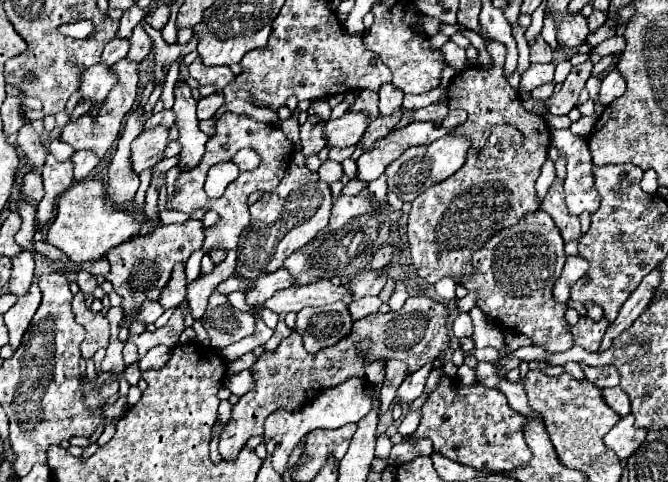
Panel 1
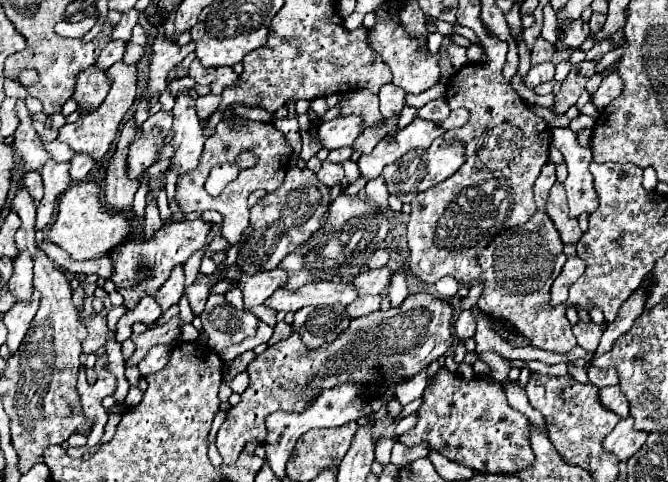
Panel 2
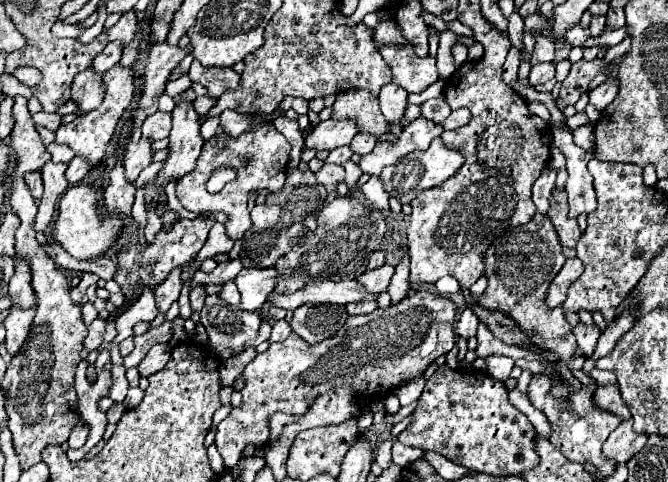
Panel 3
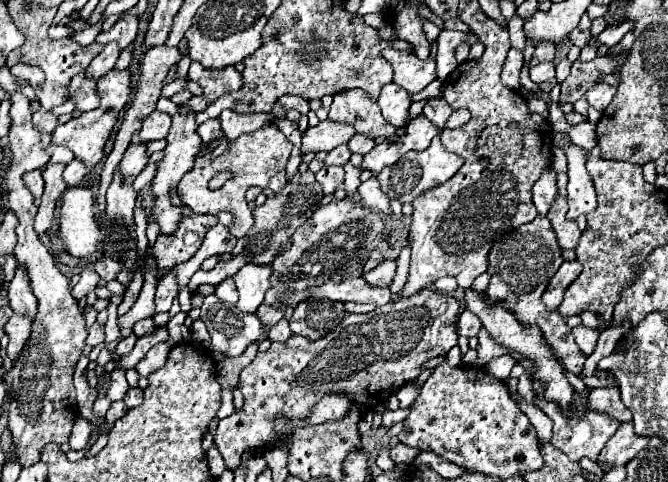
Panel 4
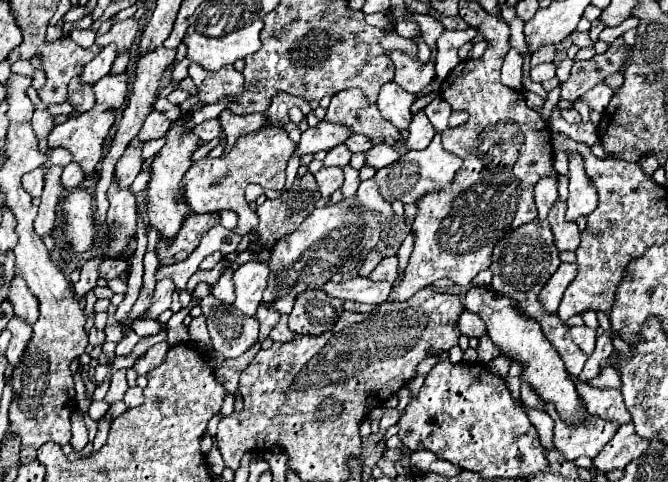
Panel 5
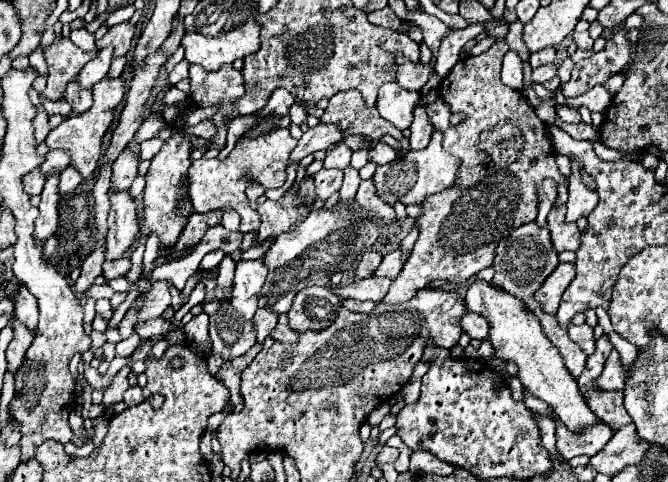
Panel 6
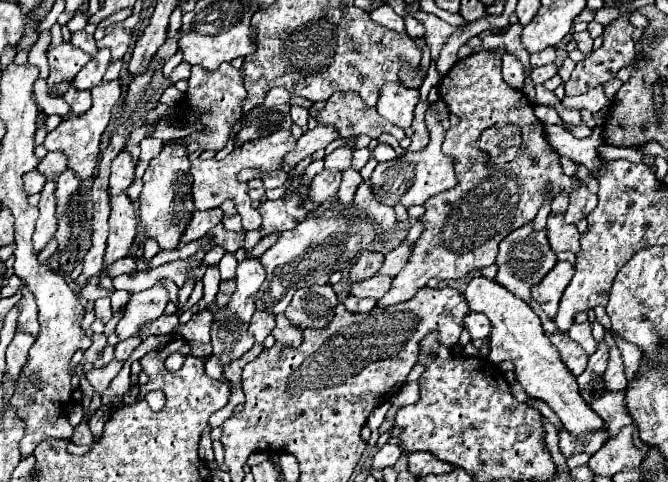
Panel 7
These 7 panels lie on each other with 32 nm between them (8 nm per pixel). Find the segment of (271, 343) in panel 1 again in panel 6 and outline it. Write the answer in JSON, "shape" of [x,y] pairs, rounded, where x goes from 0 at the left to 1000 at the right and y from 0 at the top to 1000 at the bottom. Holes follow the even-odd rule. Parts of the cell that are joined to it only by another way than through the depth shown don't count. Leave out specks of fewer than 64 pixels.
{"shape":[[[422,651],[422,656],[416,660],[416,672],[413,672],[413,680],[407,685],[404,697],[407,697],[413,710],[431,710],[431,714],[440,714],[440,710],[446,705],[446,689],[437,689],[437,685],[431,680],[431,660],[428,660],[428,651]]]}

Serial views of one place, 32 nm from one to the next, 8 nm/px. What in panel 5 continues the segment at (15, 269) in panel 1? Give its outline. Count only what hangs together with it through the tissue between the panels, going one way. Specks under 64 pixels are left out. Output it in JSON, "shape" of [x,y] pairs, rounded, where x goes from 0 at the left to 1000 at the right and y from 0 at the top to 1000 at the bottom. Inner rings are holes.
{"shape":[[[24,573],[18,581],[18,589],[15,589],[12,627],[18,631],[24,656],[36,656],[36,664],[45,664],[45,672],[54,668],[54,656],[57,656],[57,622],[42,602],[39,585],[30,573]]]}

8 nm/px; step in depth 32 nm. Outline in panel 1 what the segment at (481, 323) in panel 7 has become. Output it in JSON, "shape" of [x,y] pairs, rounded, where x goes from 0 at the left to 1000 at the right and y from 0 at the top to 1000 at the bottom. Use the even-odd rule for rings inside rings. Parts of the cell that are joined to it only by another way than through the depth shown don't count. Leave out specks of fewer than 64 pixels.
{"shape":[[[689,651],[680,672],[677,672],[677,689],[683,701],[698,701],[698,697],[707,697],[707,664],[704,664],[704,651]]]}

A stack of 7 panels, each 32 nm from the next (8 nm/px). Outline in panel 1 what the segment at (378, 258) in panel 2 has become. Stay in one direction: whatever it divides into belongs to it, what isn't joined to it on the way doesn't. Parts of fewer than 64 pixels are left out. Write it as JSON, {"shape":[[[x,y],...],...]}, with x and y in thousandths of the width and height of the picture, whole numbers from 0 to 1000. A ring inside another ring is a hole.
{"shape":[[[581,506],[581,510],[569,515],[569,523],[563,523],[563,527],[560,527],[557,556],[560,556],[560,560],[566,560],[566,556],[575,556],[575,552],[584,544],[584,535],[587,535],[587,523],[590,523],[590,510],[587,510],[587,506]]]}

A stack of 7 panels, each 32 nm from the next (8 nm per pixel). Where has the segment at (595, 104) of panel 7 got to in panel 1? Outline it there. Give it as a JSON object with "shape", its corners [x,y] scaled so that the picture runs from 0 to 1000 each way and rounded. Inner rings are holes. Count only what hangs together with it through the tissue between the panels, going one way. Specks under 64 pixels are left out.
{"shape":[[[919,141],[913,145],[904,166],[901,166],[901,187],[898,187],[898,207],[901,216],[913,216],[916,207],[928,203],[937,191],[937,166],[934,158]]]}

